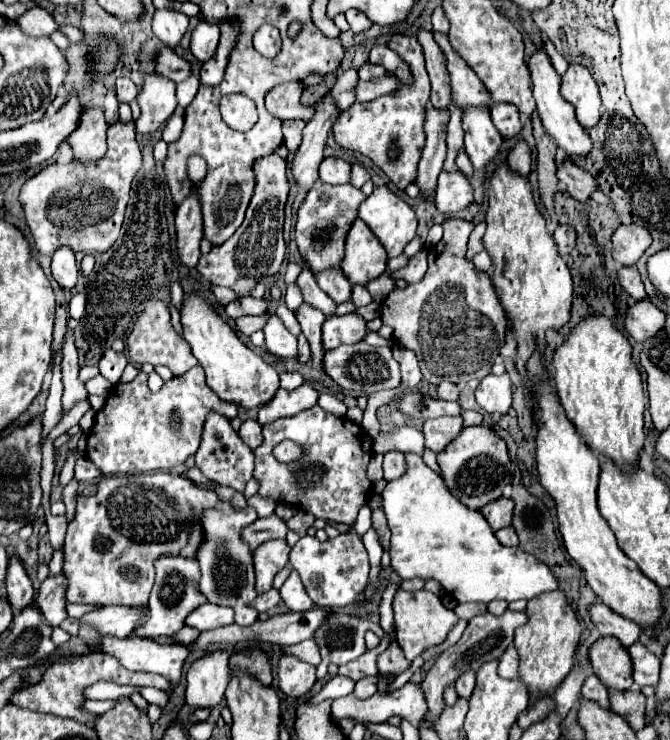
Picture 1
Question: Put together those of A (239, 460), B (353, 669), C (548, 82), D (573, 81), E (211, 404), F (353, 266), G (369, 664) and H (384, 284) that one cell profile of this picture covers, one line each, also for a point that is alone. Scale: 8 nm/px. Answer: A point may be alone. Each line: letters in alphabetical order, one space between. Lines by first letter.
A
B G
C
D
E
F
H

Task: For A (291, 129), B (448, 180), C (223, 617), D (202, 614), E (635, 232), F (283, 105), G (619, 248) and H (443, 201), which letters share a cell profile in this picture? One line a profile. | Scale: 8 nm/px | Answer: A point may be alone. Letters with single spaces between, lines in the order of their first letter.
A
B H
C D
E G
F

